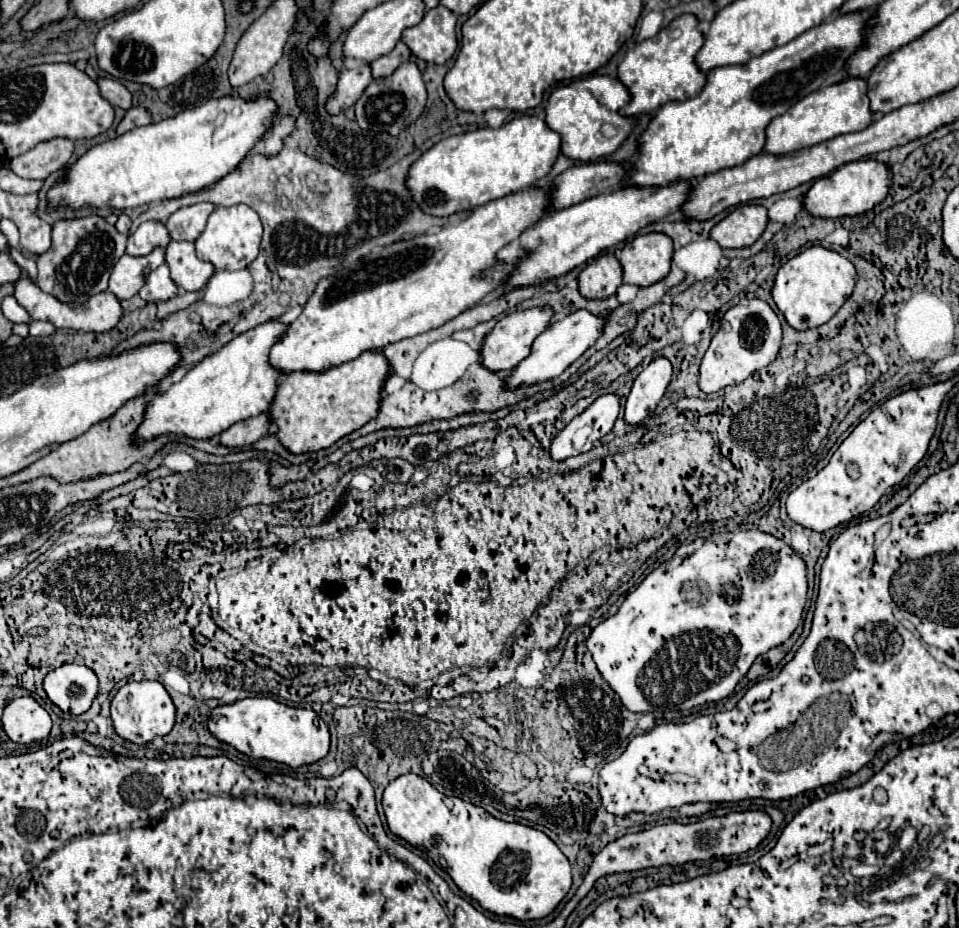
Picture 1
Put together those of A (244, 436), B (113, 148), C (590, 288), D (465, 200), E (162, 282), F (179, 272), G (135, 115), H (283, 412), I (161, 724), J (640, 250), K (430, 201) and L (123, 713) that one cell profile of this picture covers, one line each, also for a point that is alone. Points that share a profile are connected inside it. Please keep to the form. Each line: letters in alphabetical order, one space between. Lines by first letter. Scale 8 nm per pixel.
A
B
C
D K
E
F
G
H
I L
J

